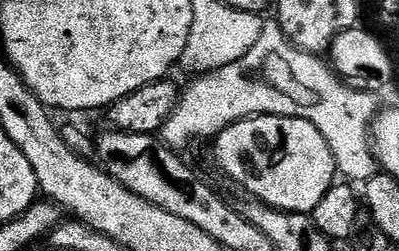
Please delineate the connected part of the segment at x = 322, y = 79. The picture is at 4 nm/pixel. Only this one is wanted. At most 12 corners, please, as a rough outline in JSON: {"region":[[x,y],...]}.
{"region":[[265,23],[197,75],[162,139],[184,150],[251,116],[310,122],[345,181],[377,175],[377,97]]}

